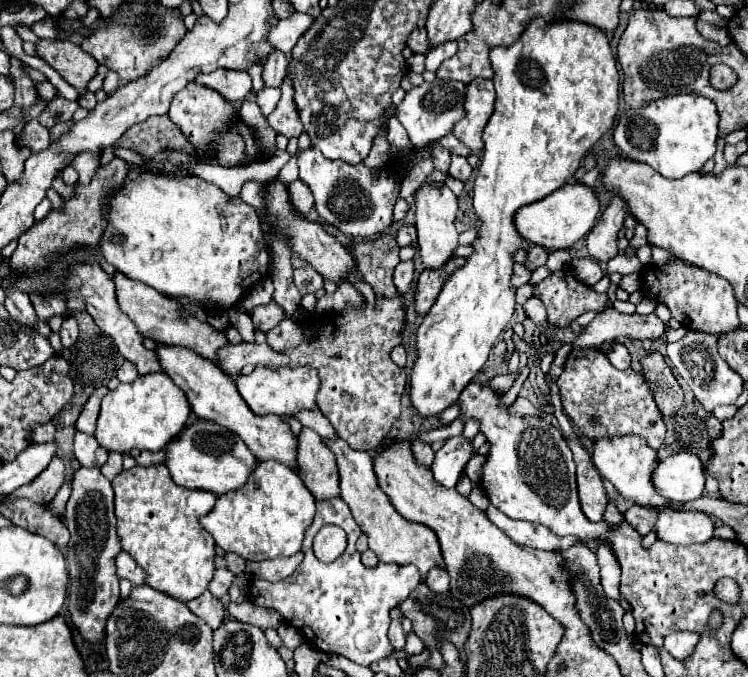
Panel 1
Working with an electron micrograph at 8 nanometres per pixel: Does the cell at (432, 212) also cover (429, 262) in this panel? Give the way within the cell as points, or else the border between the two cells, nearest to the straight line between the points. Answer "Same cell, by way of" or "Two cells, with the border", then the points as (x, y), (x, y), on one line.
Same cell, by way of (436, 256)

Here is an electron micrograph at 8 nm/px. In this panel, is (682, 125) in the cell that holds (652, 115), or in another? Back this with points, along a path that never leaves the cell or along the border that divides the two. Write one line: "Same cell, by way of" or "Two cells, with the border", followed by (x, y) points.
Same cell, by way of (669, 116)

